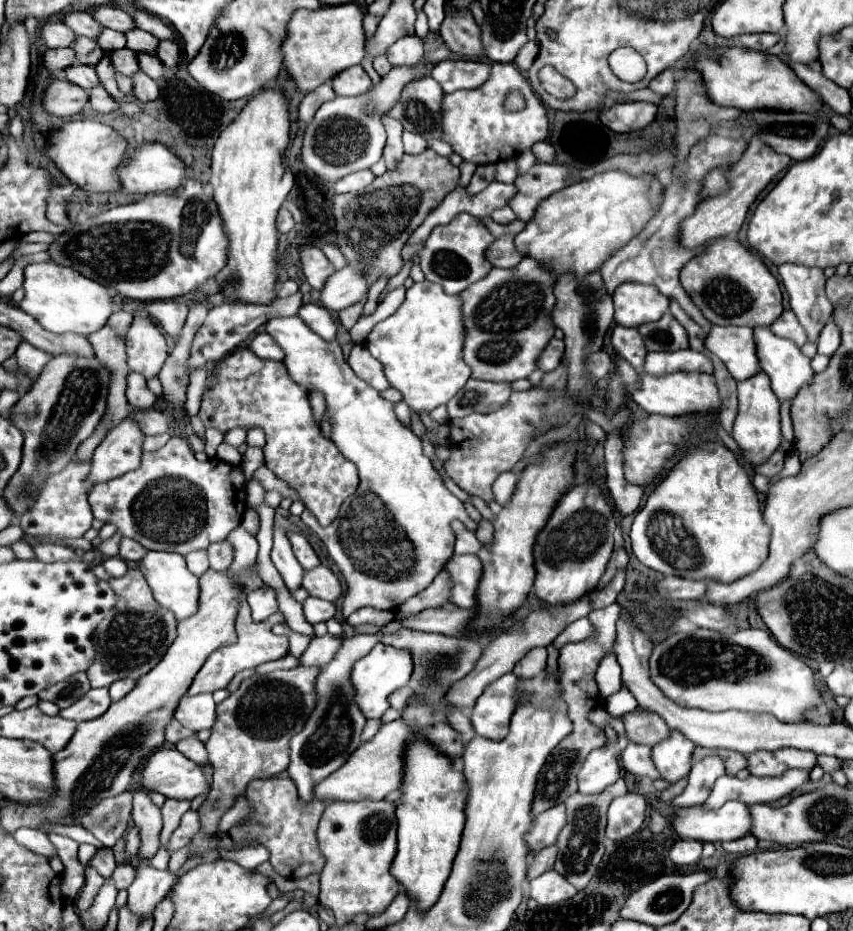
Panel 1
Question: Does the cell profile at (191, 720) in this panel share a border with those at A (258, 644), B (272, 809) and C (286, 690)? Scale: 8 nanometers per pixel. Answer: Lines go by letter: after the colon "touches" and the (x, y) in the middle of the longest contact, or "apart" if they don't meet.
A: touches (199, 693)
B: apart
C: touches (216, 716)

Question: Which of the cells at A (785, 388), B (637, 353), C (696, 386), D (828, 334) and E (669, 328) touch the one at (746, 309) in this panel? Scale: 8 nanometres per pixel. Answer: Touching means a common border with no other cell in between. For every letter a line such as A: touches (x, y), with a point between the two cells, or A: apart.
A: touches (761, 325)
B: apart
C: apart
D: apart
E: apart

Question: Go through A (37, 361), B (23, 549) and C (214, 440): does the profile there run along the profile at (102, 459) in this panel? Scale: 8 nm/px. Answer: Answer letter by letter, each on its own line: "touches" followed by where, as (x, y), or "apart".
A: apart
B: apart
C: apart

